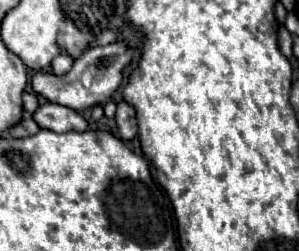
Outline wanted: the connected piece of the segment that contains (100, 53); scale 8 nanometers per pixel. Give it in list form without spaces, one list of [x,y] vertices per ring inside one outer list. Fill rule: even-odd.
[[[115,41],[105,47],[91,47],[73,63],[71,71],[61,77],[49,75],[45,71],[37,71],[33,75],[33,91],[37,95],[47,97],[51,103],[59,103],[59,105],[71,107],[75,111],[83,111],[93,105],[101,105],[121,87],[123,69],[131,65],[133,57],[135,57],[135,51],[125,41]]]

